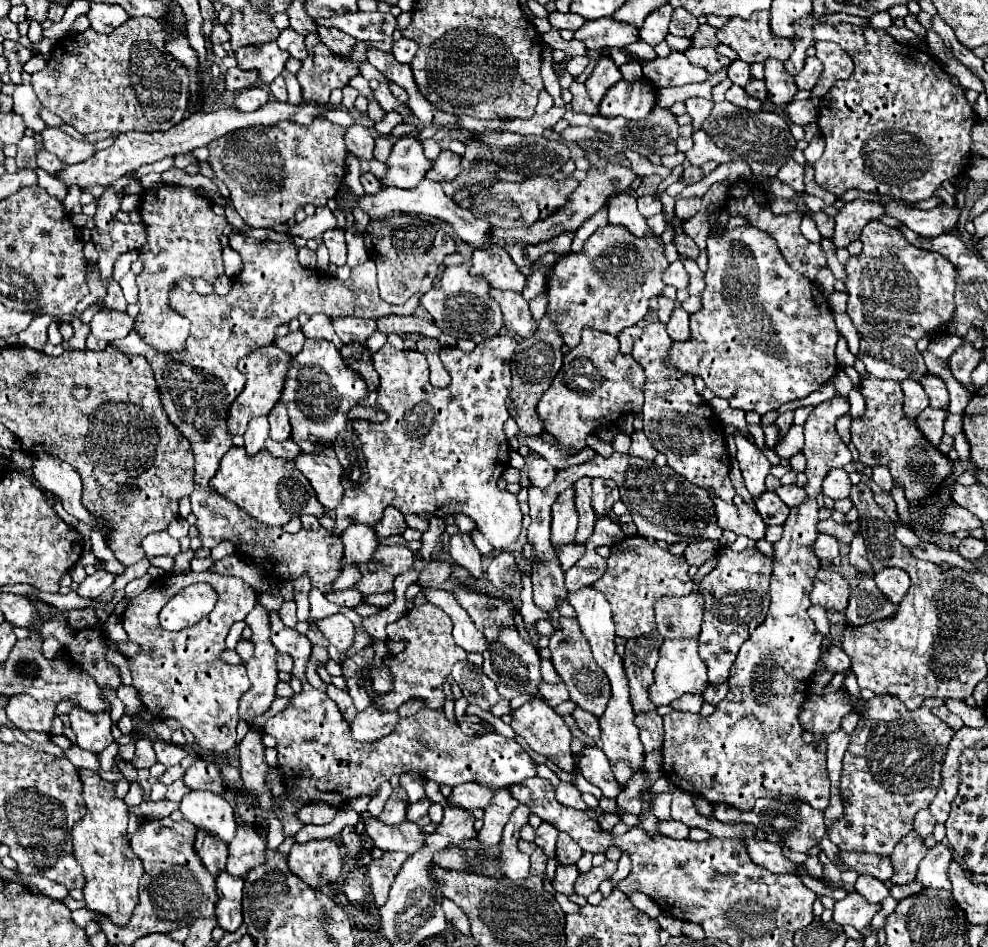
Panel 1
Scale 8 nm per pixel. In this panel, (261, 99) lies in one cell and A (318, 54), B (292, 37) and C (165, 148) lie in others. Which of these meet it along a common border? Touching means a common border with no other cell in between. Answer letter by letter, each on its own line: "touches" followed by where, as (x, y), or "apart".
A: apart
B: apart
C: touches (251, 111)

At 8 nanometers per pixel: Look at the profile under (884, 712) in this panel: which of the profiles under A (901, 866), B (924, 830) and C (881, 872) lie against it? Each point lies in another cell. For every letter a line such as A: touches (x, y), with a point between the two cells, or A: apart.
A: touches (899, 841)
B: touches (915, 815)
C: touches (864, 853)

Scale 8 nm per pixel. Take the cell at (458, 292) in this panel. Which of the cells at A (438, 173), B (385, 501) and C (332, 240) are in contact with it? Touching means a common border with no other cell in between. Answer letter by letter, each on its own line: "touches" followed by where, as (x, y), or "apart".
A: apart
B: touches (489, 337)
C: apart

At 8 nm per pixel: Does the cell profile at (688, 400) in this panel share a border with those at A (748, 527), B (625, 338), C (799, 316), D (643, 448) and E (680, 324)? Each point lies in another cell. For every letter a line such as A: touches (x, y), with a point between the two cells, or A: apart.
A: touches (719, 496)
B: touches (636, 340)
C: touches (672, 366)
D: touches (649, 441)
E: touches (667, 333)

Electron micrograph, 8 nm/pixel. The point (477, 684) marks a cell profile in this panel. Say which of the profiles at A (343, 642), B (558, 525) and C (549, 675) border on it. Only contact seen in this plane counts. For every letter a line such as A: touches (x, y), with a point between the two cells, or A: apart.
A: apart
B: apart
C: apart

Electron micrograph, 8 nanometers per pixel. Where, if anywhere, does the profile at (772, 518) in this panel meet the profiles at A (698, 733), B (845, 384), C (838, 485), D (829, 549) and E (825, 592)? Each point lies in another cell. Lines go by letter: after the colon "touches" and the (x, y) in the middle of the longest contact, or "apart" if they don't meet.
A: touches (787, 516)
B: apart
C: apart
D: apart
E: apart

